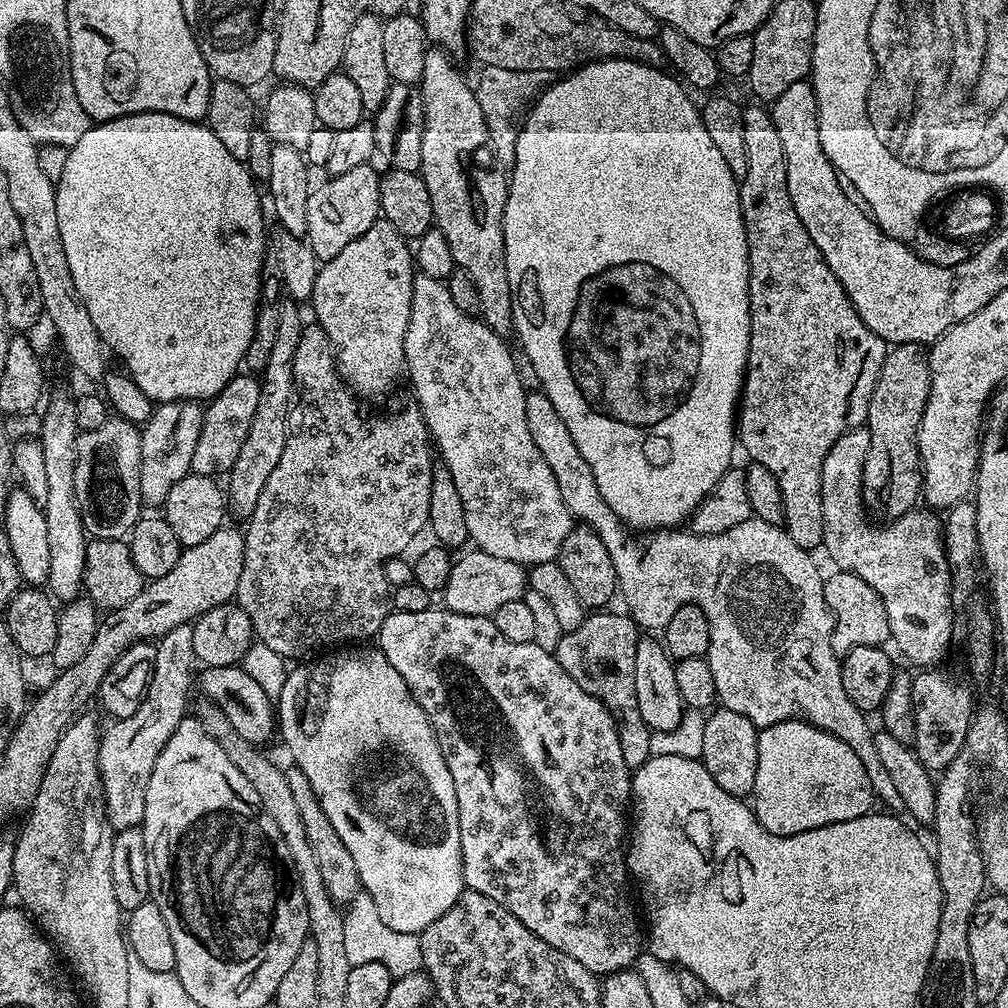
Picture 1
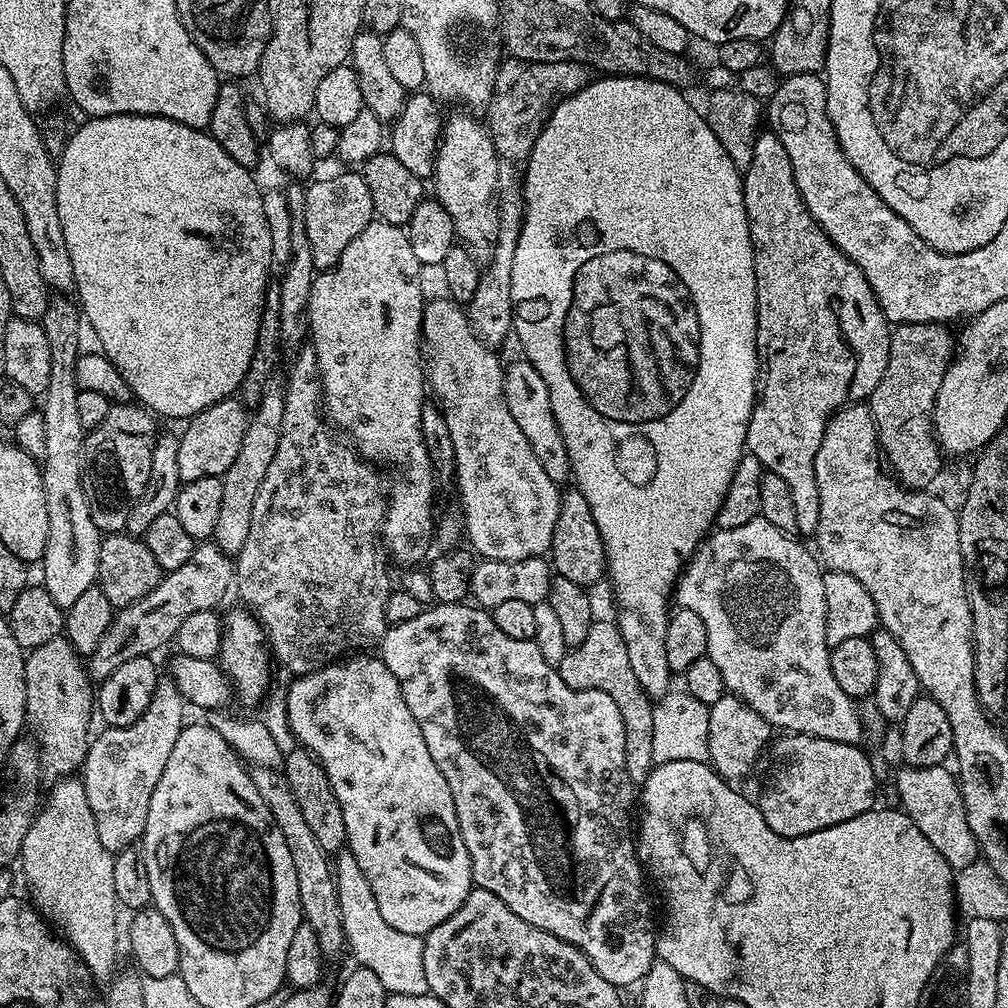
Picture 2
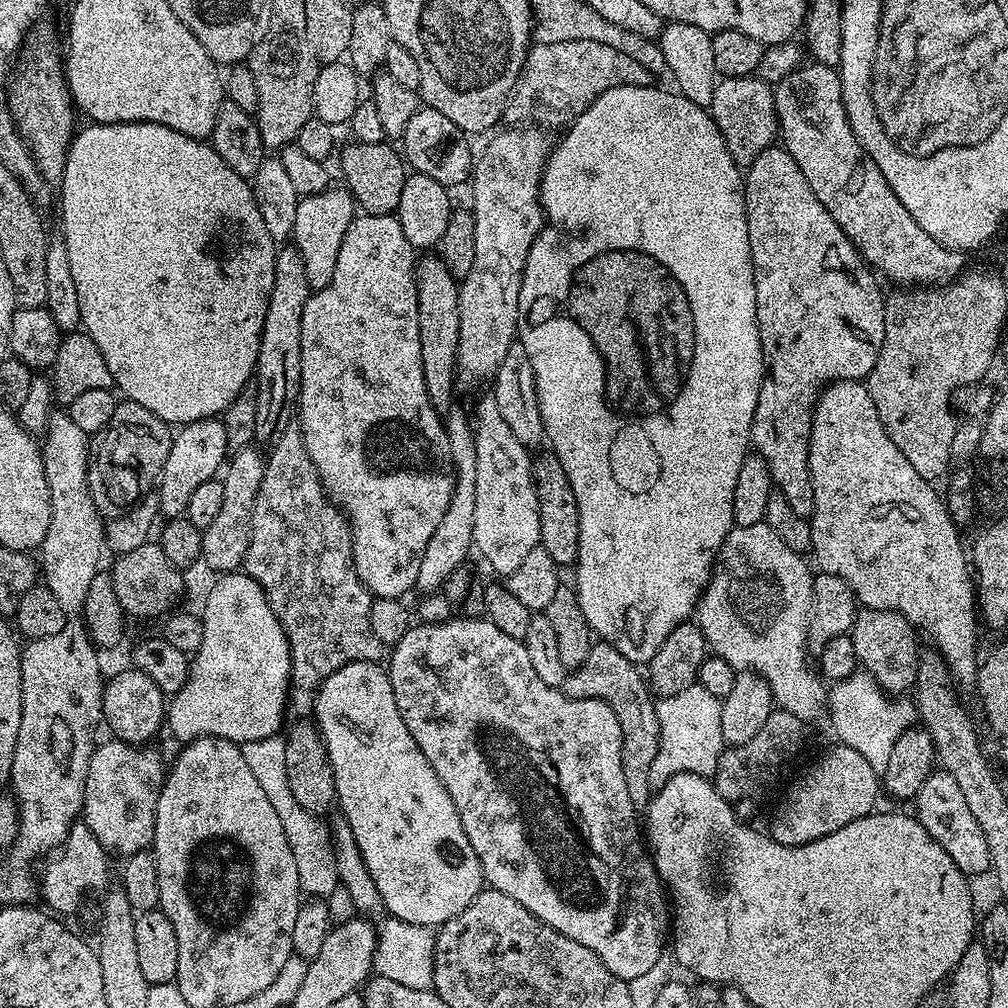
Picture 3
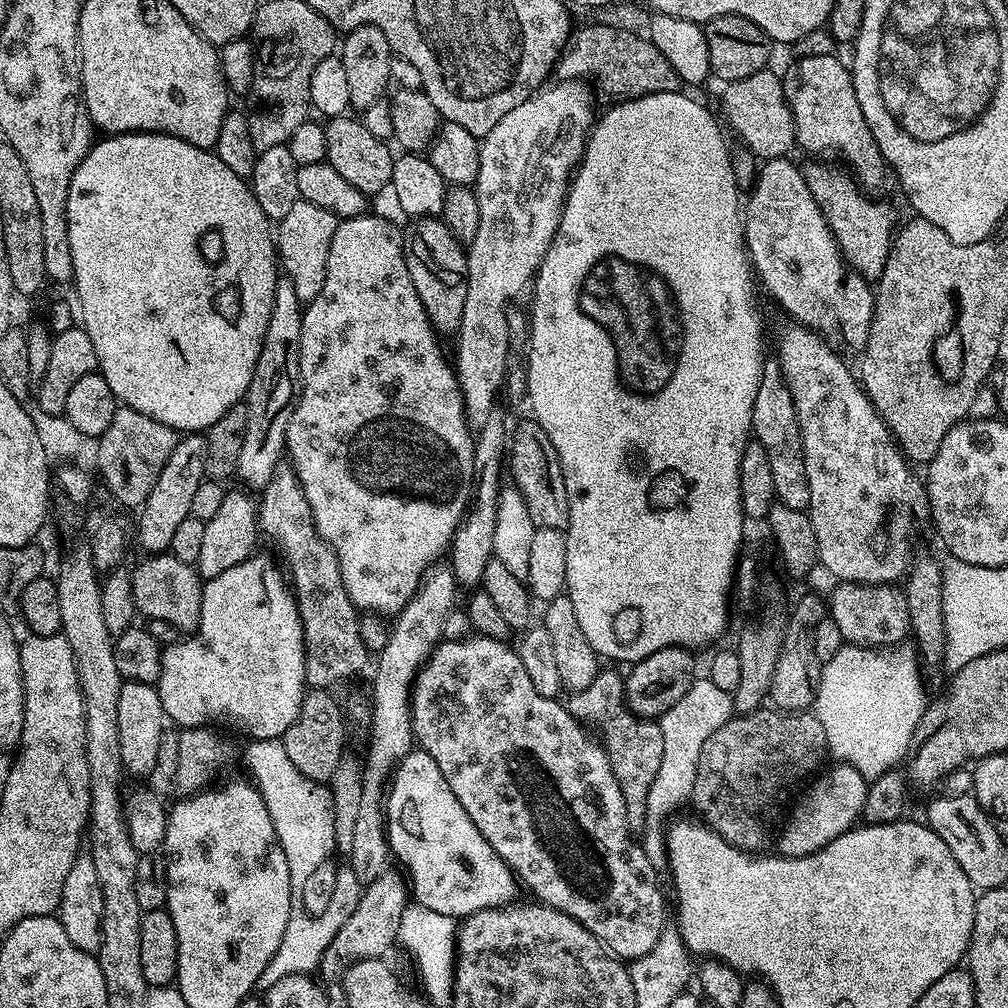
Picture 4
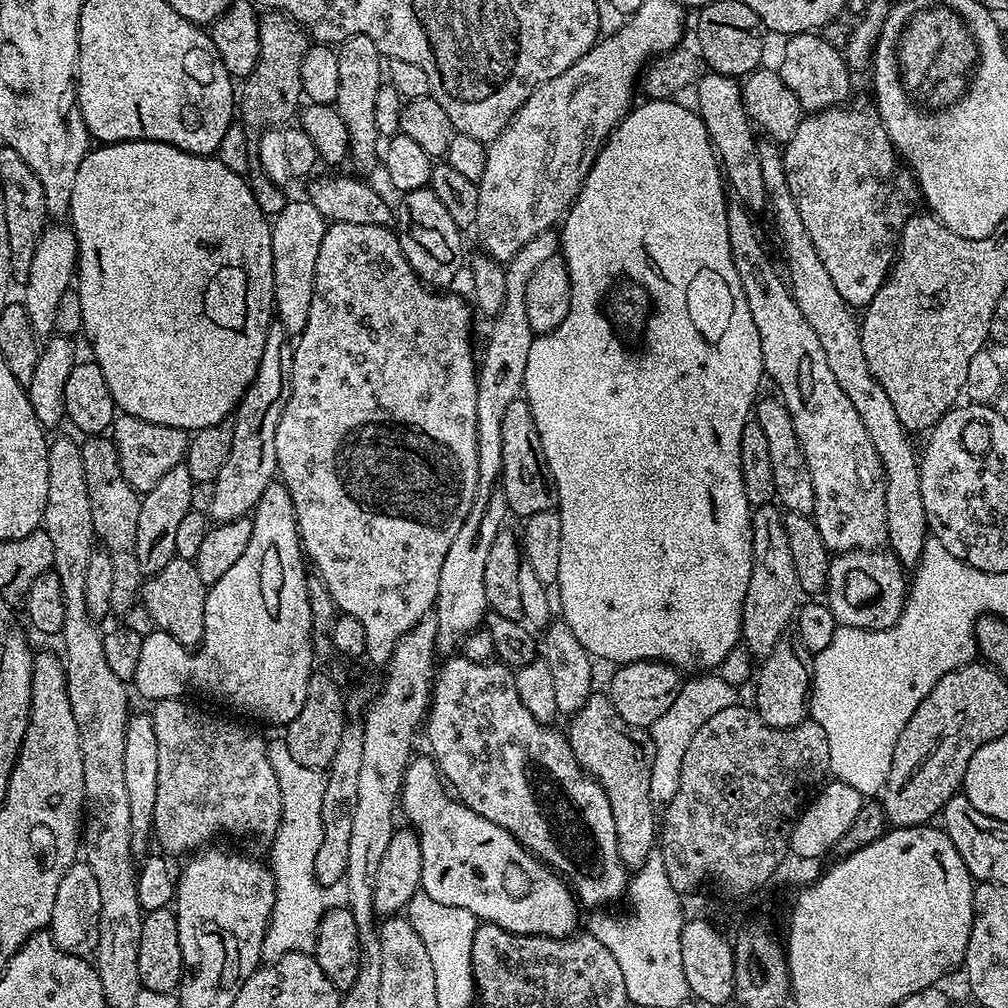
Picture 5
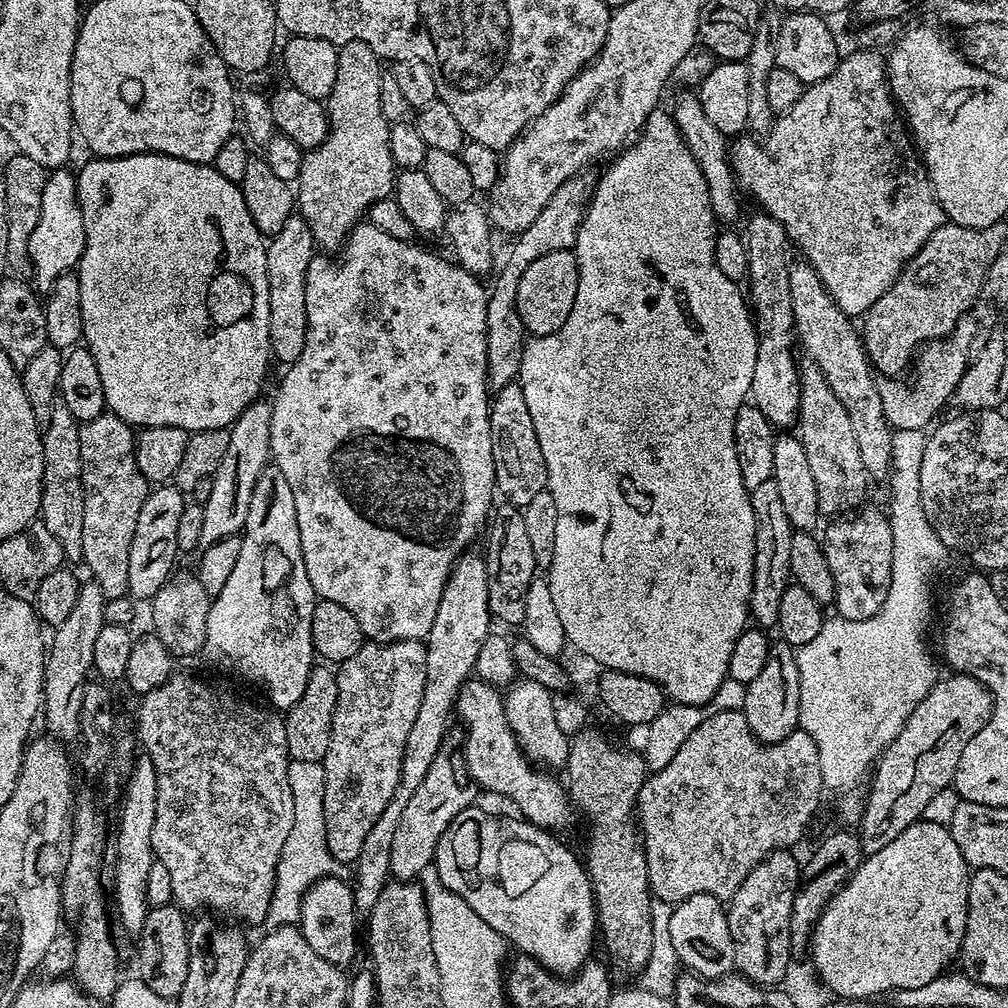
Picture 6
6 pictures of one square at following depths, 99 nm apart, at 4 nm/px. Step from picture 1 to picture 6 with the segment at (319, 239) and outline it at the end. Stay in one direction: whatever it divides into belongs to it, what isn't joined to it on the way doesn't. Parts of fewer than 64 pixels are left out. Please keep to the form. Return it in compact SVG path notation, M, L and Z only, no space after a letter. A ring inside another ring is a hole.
M293 214L276 234L267 241L266 274L270 286L270 346L273 357L281 360L284 366L290 365L302 354L302 346L306 346L306 270L310 270L310 262L317 255L318 249L310 226L299 214Z

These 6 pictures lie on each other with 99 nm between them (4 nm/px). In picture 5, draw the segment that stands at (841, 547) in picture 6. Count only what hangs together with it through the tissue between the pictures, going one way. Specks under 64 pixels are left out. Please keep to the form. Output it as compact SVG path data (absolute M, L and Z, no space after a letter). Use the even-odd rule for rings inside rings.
M854 550L841 552L829 559L826 603L837 625L866 631L894 627L903 612L905 599L906 569L891 550Z

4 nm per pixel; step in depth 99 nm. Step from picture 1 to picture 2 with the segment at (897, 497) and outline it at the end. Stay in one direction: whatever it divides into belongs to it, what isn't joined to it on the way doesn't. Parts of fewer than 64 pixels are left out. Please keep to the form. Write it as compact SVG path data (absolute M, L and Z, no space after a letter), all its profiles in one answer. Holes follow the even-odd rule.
M901 324L893 327L890 358L886 362L882 382L878 382L870 397L876 440L883 459L895 479L909 490L931 489L940 472L942 453L936 443L932 411L938 398L938 386L942 386L942 378L954 355L954 336L948 330L943 324Z

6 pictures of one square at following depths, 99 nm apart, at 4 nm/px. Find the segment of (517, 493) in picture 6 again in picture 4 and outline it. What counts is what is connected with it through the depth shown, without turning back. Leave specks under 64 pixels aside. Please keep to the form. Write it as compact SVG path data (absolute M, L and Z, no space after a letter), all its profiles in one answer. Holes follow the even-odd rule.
M527 418L516 429L511 429L510 443L506 448L506 460L512 463L514 487L522 494L526 502L526 510L530 510L530 522L537 528L568 527L568 499L566 498L566 482L562 478L562 466L558 462L558 454L554 454L554 446L550 446L550 438L546 438L546 430L536 424L535 419Z

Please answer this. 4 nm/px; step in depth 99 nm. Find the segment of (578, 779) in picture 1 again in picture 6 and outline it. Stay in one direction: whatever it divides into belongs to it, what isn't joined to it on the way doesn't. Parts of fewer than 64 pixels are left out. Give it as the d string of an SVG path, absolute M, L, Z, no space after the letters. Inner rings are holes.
M479 678L469 679L462 686L454 712L458 720L460 716L465 730L468 731L468 773L483 791L485 788L488 792L497 792L498 795L512 800L513 806L520 811L517 813L523 819L553 834L564 834L575 822L576 816L578 820L578 812L572 797L568 795L567 787L561 781L559 784L554 777L547 776L552 774L537 767L521 750L516 735L510 730L510 722L506 720L501 689L492 688Z

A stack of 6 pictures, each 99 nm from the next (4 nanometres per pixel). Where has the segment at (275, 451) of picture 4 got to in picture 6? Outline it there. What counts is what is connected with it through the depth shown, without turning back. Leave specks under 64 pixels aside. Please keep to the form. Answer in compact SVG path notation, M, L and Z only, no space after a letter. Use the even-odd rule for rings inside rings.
M261 398L254 401L240 417L228 428L230 443L226 454L222 457L222 466L212 475L214 490L210 490L210 498L206 498L203 504L205 514L203 515L202 532L199 547L205 549L214 542L222 542L222 538L240 536L246 522L246 510L250 510L250 494L254 494L254 486L262 474L262 470L269 467L272 451L270 450L270 414L272 413L271 399Z

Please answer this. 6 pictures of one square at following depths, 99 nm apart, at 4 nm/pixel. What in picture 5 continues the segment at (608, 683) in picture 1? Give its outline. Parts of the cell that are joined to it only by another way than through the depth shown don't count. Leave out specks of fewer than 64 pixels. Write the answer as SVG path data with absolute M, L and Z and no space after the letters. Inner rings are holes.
M594 694L567 721L566 735L574 758L606 790L614 810L614 826L618 834L618 854L629 869L641 868L658 844L658 808L650 798L650 774L654 766L654 742L645 729L630 726L622 714L614 710L607 695Z

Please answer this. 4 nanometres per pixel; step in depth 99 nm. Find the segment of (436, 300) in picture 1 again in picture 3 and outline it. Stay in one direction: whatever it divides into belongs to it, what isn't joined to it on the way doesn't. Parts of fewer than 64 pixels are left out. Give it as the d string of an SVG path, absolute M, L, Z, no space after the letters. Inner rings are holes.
M490 394L476 404L476 413L471 413L472 433L476 439L476 473L474 474L474 534L472 542L475 551L492 568L501 572L501 577L506 578L522 566L522 561L530 550L541 547L540 542L540 511L538 510L538 494L536 483L532 477L532 461L529 449L525 448L518 438L506 426L498 406Z

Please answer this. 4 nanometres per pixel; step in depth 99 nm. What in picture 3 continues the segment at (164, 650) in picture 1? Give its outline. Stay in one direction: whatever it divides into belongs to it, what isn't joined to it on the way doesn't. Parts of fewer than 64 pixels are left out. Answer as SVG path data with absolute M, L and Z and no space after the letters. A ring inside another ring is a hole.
M115 738L108 740L106 744L97 743L92 750L86 774L82 823L94 838L98 838L105 851L116 851L127 858L147 851L152 845L154 818L157 817L157 802L166 770L152 746L128 744Z

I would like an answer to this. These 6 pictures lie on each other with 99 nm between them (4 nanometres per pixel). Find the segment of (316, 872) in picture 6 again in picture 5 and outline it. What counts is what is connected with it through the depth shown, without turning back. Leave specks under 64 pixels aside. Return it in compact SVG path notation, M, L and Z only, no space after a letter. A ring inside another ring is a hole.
M282 738L270 740L268 743L268 757L274 768L274 774L278 779L278 786L282 793L282 818L279 830L272 837L270 844L270 858L268 862L275 879L274 910L271 911L271 920L268 923L266 936L262 942L260 951L263 963L272 963L282 959L287 953L307 952L315 949L317 930L320 928L320 920L332 908L334 900L326 900L322 892L323 884L316 880L314 874L315 855L322 844L322 801L325 794L325 782L327 777L321 769L302 766L290 755L290 750Z

